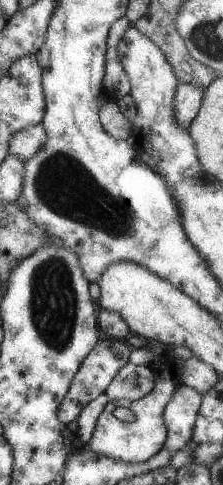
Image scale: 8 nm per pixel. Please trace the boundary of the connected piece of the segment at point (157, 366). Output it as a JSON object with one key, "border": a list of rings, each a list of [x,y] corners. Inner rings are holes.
{"border":[[[157,354],[157,359],[152,362],[152,370],[155,371],[155,386],[153,390],[143,398],[136,401],[127,399],[113,399],[105,406],[105,409],[97,419],[92,435],[85,445],[78,445],[77,439],[73,440],[73,450],[87,448],[97,455],[103,455],[123,463],[142,463],[155,456],[163,448],[167,438],[167,429],[164,423],[163,411],[167,403],[173,398],[175,391],[181,386],[181,364],[183,361],[173,360],[172,354]],[[117,407],[129,408],[135,415],[134,420],[123,421],[113,415]]]}

